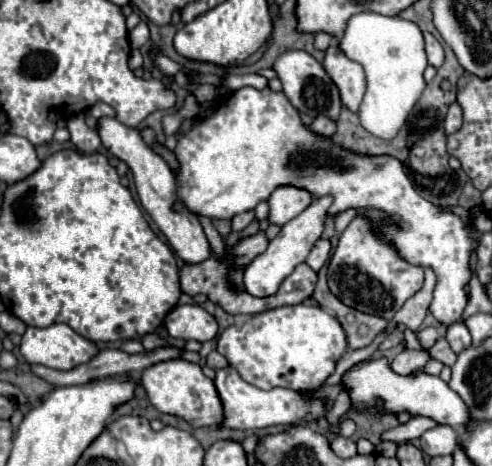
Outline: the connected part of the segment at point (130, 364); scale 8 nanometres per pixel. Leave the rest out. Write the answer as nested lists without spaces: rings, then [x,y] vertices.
[[[157,347],[153,351],[143,351],[139,355],[129,355],[119,349],[105,349],[97,357],[93,357],[89,363],[79,365],[71,371],[55,371],[43,365],[33,365],[33,373],[43,377],[45,381],[63,387],[73,383],[89,383],[89,379],[105,379],[105,375],[125,375],[143,371],[149,365],[155,365],[159,361],[177,359],[183,353],[181,347]]]

